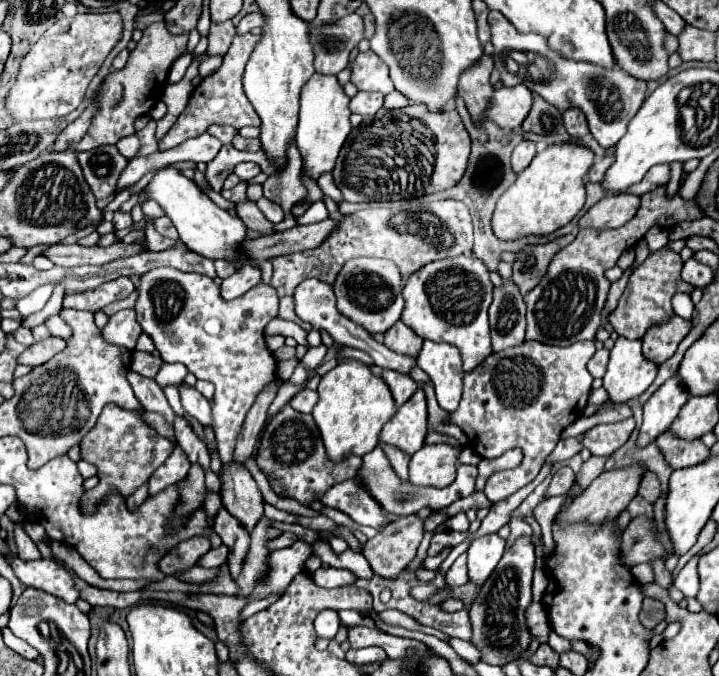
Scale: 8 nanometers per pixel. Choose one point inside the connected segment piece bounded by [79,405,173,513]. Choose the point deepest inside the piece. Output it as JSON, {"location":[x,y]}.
{"location":[126,452]}

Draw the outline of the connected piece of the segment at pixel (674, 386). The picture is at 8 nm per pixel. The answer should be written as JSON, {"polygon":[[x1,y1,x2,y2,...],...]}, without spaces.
{"polygon":[[673,375,671,379,667,379,643,407,643,425,637,439,639,445,647,445,657,439,657,435,667,431,687,399,689,395,679,383,679,377]]}

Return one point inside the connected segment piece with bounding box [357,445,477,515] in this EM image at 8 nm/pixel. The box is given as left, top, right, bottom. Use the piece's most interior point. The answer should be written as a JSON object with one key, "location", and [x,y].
{"location":[399,497]}

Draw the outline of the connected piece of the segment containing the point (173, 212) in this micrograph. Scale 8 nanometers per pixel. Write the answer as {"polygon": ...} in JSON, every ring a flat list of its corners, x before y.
{"polygon":[[173,167,161,169,161,173,157,173,149,181,149,185,145,187,145,193,163,207,165,215,173,221,173,225,179,233,179,239,193,253,203,255,211,261,225,259,237,267,243,267,247,263,257,265,257,261,249,259,241,247,243,241,247,241,247,225,239,217,217,207,205,193,199,191,199,187,191,179,183,177,179,173,179,169,173,169]]}

